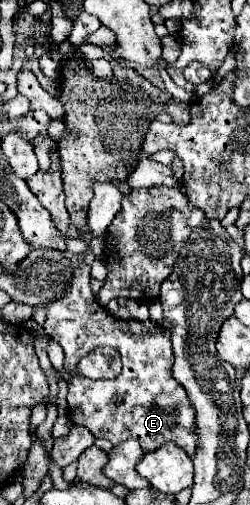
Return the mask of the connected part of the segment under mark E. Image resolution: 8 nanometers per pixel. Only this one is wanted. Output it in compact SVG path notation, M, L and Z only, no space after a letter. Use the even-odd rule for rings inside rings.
M82 262L72 274L70 290L62 298L48 302L44 330L52 340L56 340L64 348L64 371L71 376L68 382L68 410L70 410L68 416L72 424L86 426L96 438L106 438L112 444L120 444L128 438L134 438L140 442L144 452L154 452L162 444L174 442L176 446L186 450L188 456L194 456L198 448L198 436L194 432L194 408L190 408L190 398L186 396L186 390L172 378L174 354L170 344L170 332L166 328L154 324L152 320L140 322L140 320L120 320L112 316L104 306L98 304L96 296L92 294L90 266ZM98 346L112 346L120 350L124 368L118 378L92 380L74 372L74 364L78 364L82 356L86 356Z

